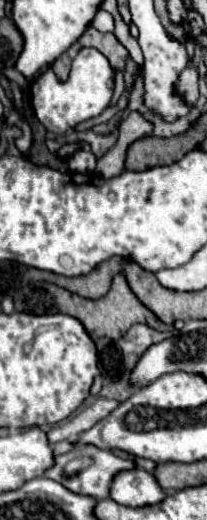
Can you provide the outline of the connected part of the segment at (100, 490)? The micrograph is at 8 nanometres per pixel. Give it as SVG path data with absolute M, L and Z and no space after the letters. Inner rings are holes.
M87 445L87 447L79 447L79 449L73 449L71 453L55 457L55 463L45 471L45 477L61 483L63 487L67 487L73 493L89 495L95 499L107 499L109 483L111 483L113 475L123 469L131 469L131 467L135 467L131 461L119 459L111 451L103 451L103 449ZM79 457L91 457L93 465L89 465L87 469L83 469L79 473L67 475L65 465Z

